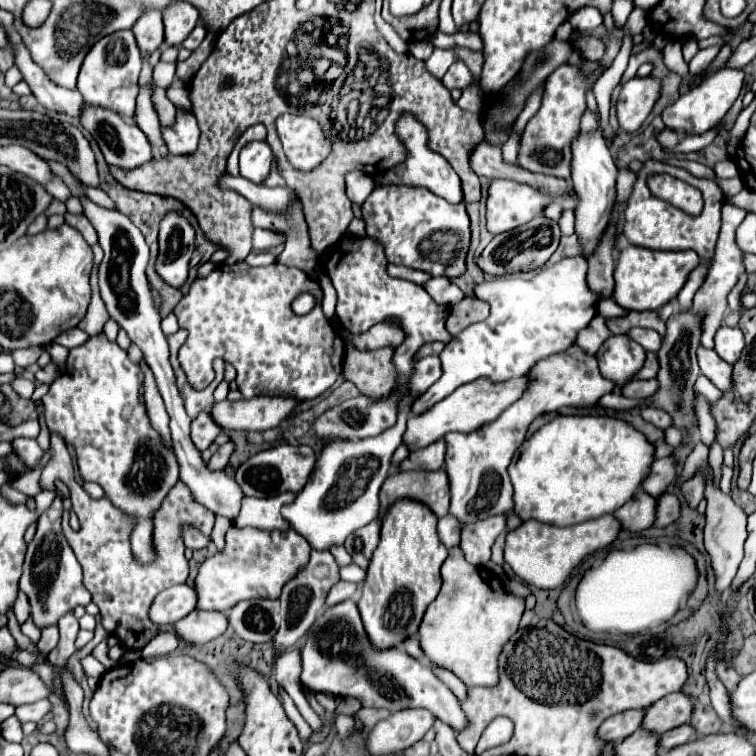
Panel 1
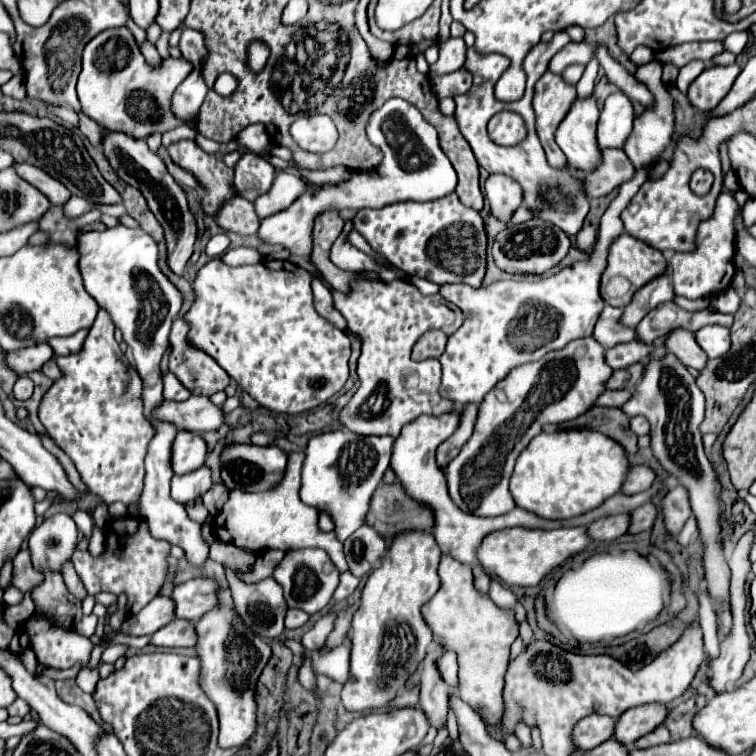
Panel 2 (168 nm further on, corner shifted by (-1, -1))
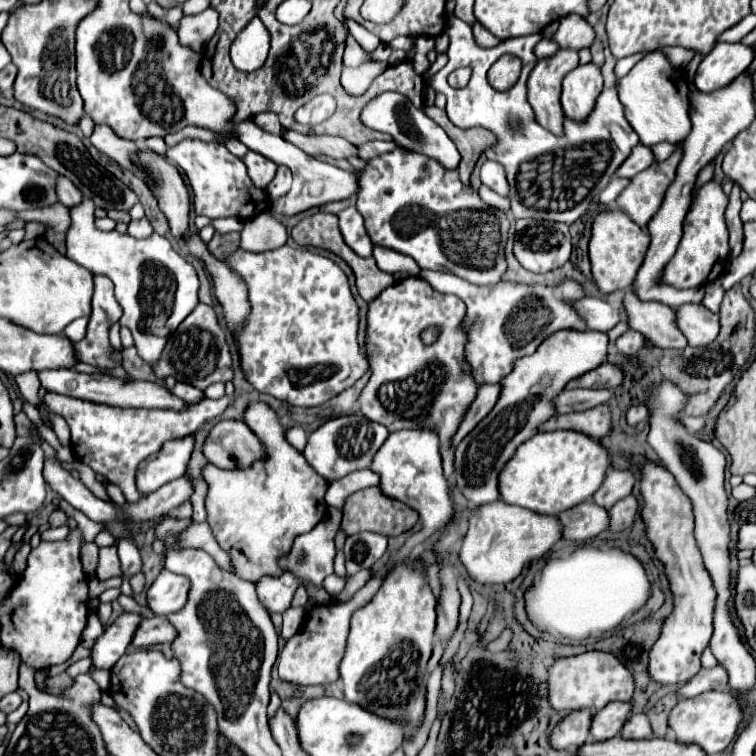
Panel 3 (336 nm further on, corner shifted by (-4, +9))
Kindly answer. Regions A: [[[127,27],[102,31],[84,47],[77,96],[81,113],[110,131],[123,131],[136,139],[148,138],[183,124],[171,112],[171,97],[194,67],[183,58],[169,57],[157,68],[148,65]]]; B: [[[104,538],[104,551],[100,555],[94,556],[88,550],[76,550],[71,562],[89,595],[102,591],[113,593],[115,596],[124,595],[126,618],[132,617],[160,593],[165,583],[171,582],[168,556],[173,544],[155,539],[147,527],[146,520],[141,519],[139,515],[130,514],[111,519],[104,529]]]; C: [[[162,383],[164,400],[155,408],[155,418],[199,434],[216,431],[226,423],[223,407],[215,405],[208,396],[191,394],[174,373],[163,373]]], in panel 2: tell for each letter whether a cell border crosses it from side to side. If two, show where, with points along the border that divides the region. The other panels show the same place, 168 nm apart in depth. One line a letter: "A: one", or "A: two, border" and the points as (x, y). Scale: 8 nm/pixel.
A: one
B: one
C: two, border (191, 394), (188, 398), (181, 401), (173, 399), (164, 400)

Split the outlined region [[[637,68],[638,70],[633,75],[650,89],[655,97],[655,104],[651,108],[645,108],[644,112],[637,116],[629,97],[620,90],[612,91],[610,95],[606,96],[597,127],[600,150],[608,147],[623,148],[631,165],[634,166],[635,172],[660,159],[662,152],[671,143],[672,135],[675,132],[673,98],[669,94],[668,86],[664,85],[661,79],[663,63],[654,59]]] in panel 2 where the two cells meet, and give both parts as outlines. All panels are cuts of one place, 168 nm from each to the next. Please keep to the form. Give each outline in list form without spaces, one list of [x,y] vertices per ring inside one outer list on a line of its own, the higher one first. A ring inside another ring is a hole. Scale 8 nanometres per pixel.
[[[654,59],[644,65],[637,67],[638,70],[633,74],[638,81],[646,84],[655,97],[655,104],[651,108],[645,108],[644,112],[635,117],[633,131],[624,144],[623,151],[626,152],[628,160],[634,166],[635,172],[642,170],[643,167],[653,164],[660,159],[662,152],[671,143],[674,131],[675,115],[673,108],[673,98],[670,96],[668,86],[662,82],[663,63]]]
[[[622,91],[606,96],[597,127],[600,150],[604,148],[624,148],[633,131],[635,117],[632,101]]]

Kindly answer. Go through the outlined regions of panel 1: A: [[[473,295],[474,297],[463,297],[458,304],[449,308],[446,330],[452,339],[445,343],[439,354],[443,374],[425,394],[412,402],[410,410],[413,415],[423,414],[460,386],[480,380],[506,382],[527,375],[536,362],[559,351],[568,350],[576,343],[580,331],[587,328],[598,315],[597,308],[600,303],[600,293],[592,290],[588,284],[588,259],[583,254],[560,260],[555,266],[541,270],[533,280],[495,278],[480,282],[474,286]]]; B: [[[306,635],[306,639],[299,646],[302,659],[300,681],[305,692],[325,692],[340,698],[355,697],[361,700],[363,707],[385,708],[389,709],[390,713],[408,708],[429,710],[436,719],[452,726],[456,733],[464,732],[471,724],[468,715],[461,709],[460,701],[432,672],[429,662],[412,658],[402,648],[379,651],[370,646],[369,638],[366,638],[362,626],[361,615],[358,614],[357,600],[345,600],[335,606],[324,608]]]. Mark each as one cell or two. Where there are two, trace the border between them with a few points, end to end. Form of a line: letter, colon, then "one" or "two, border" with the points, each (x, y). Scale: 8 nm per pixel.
A: two, border (474, 297), (488, 304), (489, 311), (487, 316), (475, 323), (470, 323), (452, 336)
B: one

